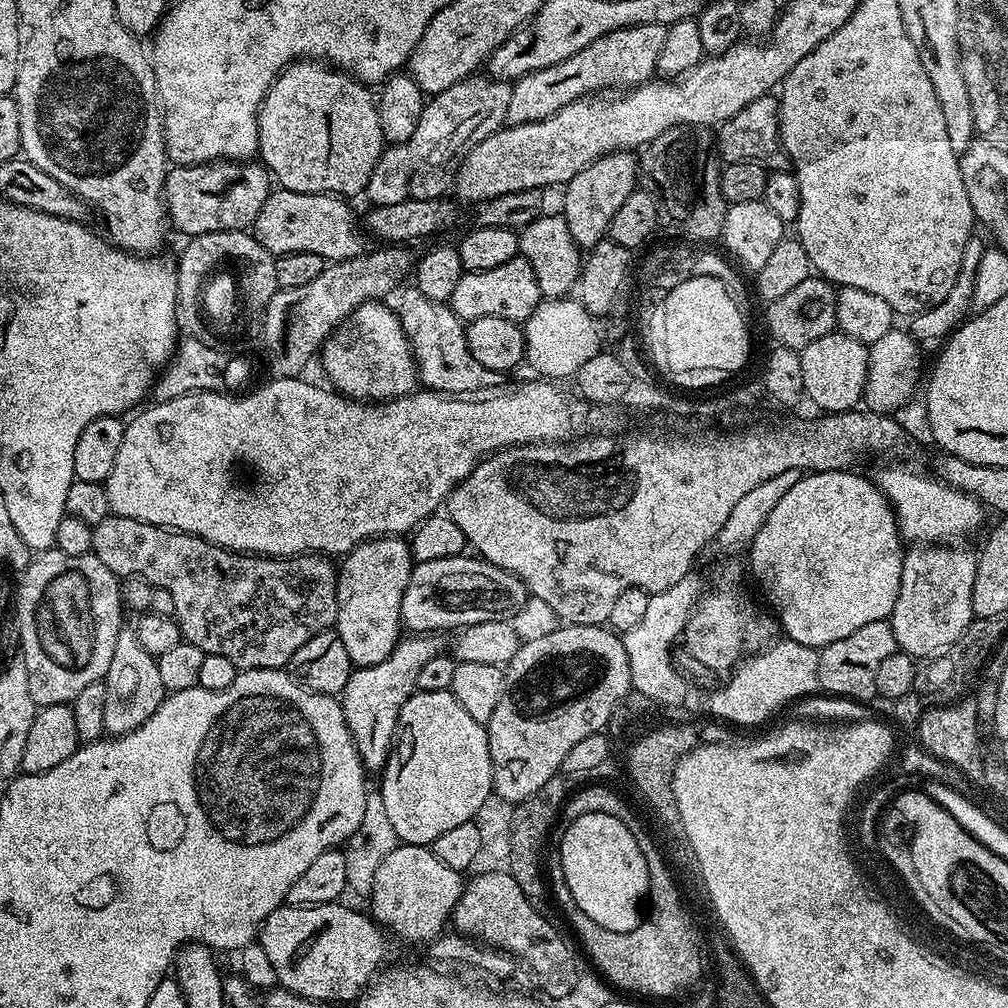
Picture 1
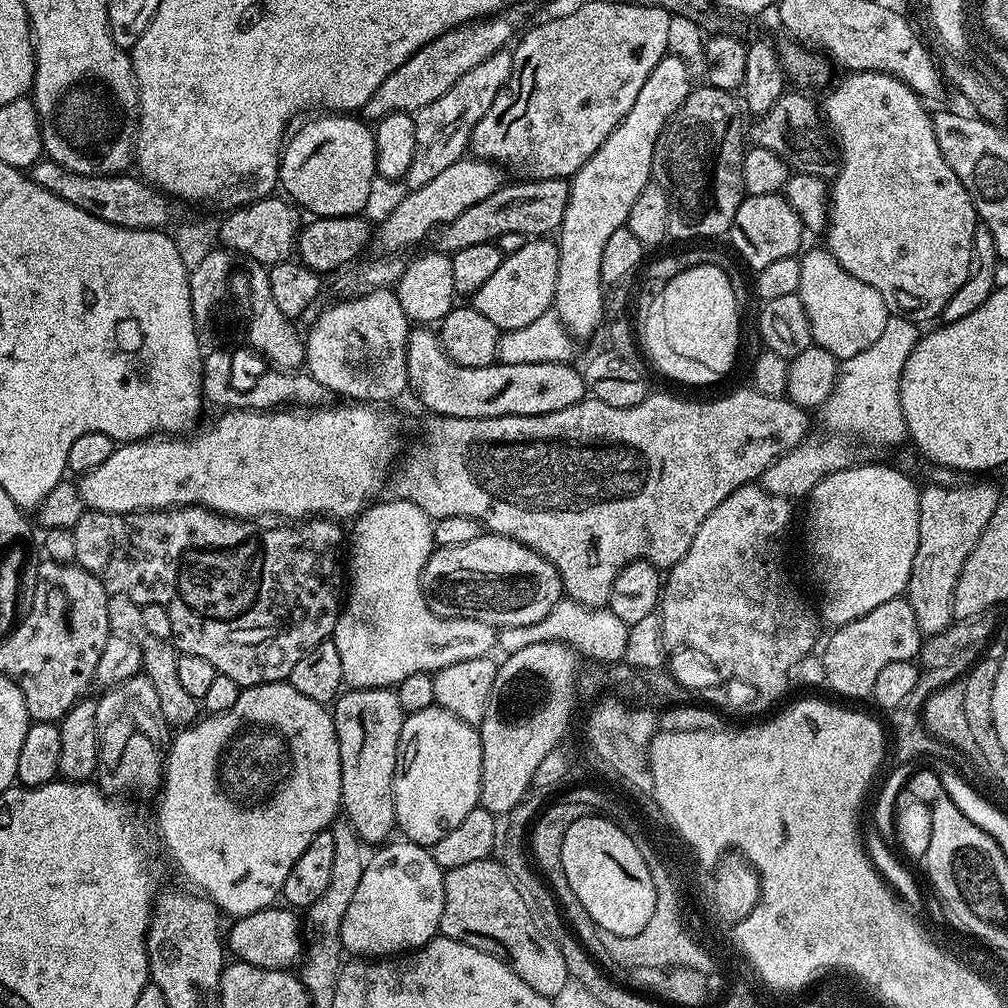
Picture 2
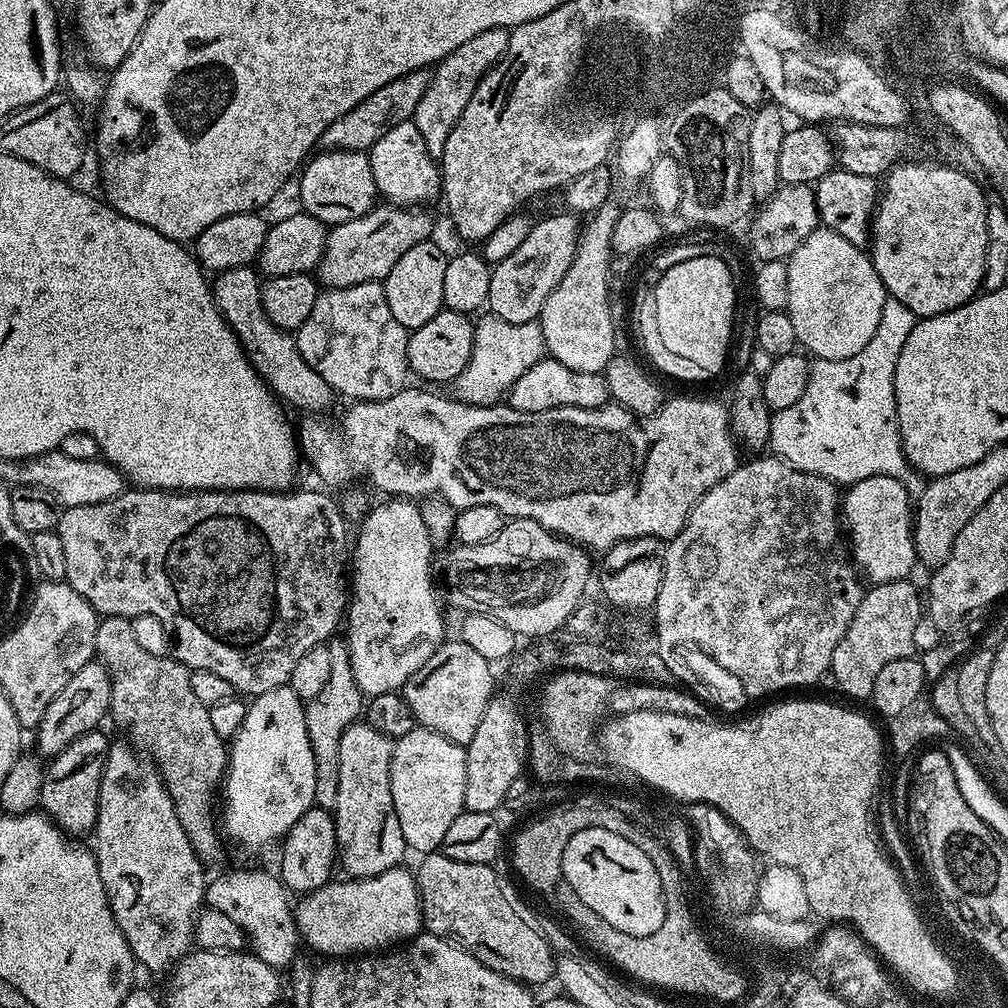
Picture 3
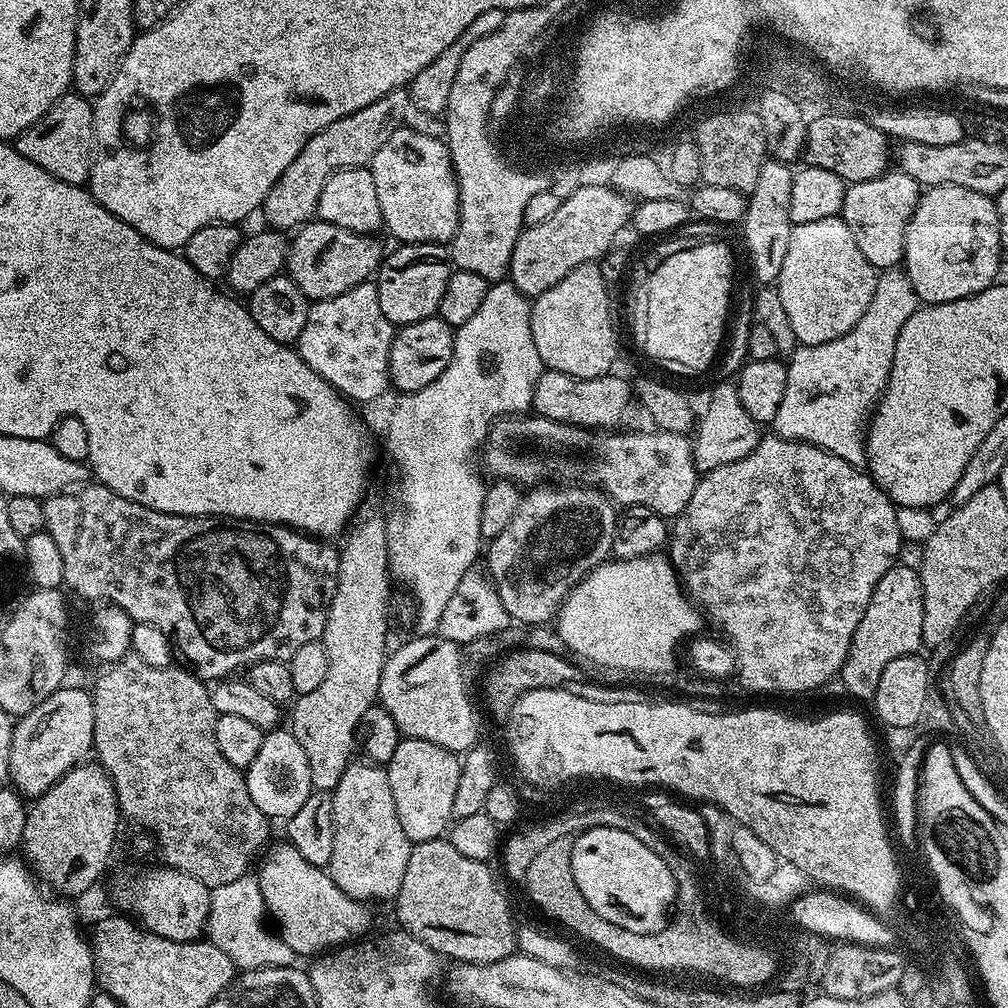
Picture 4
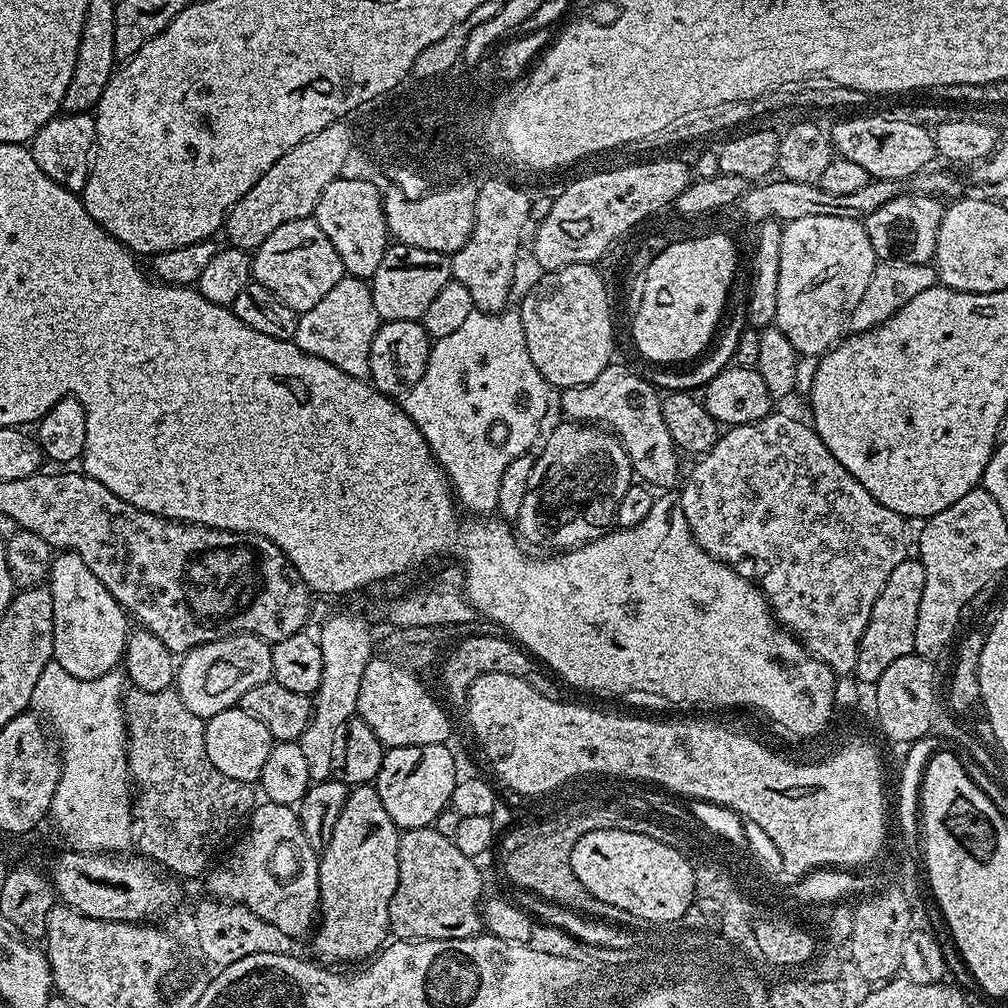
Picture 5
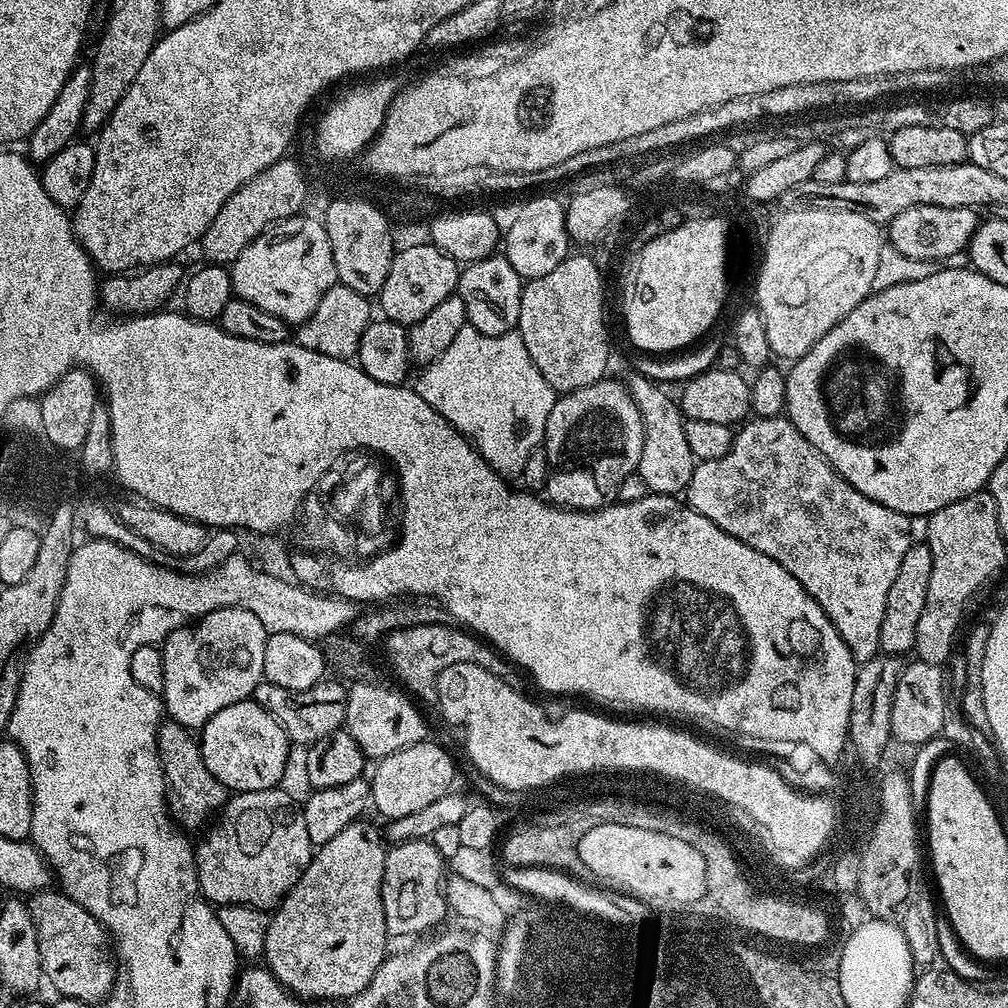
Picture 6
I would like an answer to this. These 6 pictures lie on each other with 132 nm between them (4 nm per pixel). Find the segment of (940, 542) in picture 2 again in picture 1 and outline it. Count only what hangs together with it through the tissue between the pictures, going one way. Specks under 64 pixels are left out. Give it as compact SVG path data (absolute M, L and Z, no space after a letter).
M916 546L905 551L902 582L890 623L897 649L908 656L941 656L957 644L972 625L976 556L960 547L964 546Z

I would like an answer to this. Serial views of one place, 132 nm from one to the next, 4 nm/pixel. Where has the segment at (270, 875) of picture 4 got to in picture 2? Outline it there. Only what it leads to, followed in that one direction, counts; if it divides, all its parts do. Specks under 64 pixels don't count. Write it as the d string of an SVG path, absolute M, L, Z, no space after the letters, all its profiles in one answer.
M396 839L377 847L373 851L377 852L367 857L354 903L356 920L347 918L341 924L343 951L353 952L353 957L387 958L411 952L430 943L440 932L445 869L434 862L425 845Z

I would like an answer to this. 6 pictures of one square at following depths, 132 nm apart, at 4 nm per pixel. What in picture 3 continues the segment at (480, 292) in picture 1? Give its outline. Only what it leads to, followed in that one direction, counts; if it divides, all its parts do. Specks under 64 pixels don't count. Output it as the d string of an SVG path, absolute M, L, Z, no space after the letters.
M567 215L548 216L545 220L540 221L537 219L531 225L527 237L523 239L522 246L515 250L514 254L510 254L508 258L504 258L492 268L490 294L488 295L488 303L486 305L487 311L491 315L515 324L530 322L539 317L546 298L554 290L554 286L558 286L558 282L562 282L566 270L570 270L570 262L574 262L576 245L580 243L581 221L576 221L579 219L575 215Z

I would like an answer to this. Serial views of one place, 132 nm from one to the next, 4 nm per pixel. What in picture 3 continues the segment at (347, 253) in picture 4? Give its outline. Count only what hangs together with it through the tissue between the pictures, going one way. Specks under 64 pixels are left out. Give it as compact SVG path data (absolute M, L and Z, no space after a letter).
M384 202L362 214L362 218L350 218L350 222L331 225L326 238L326 250L320 259L319 283L325 289L330 289L384 281L406 250L433 235L432 220L424 212L427 211L401 208Z

